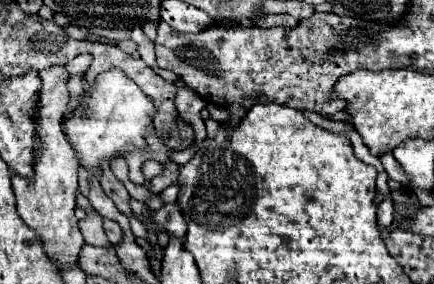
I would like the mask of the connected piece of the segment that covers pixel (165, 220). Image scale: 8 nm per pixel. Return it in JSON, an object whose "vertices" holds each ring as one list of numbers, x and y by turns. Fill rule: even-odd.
{"vertices":[[172,202,172,204,164,204,156,214,154,214,156,222,160,224,160,228,168,230,170,236,178,236,182,238,186,234,186,220,182,216,180,204]]}

